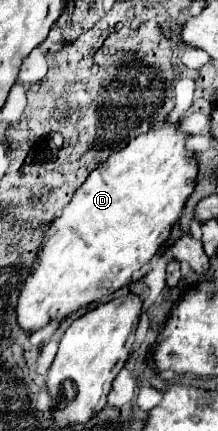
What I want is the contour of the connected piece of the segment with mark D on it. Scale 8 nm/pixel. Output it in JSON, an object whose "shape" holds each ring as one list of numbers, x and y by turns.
{"shape":[[162,122,162,126,148,130,144,136,136,136,124,148,108,156,104,164,86,178,86,182,74,192,70,204,50,224,38,254,38,266,28,276,20,292,20,308,16,306,18,324,26,332,36,332,50,322,50,318,66,318,78,308,104,300,124,284,132,280,132,274,140,270,170,238,174,224,182,218,188,196,194,192,198,176,198,160,184,146,188,134,182,132,176,122]]}

